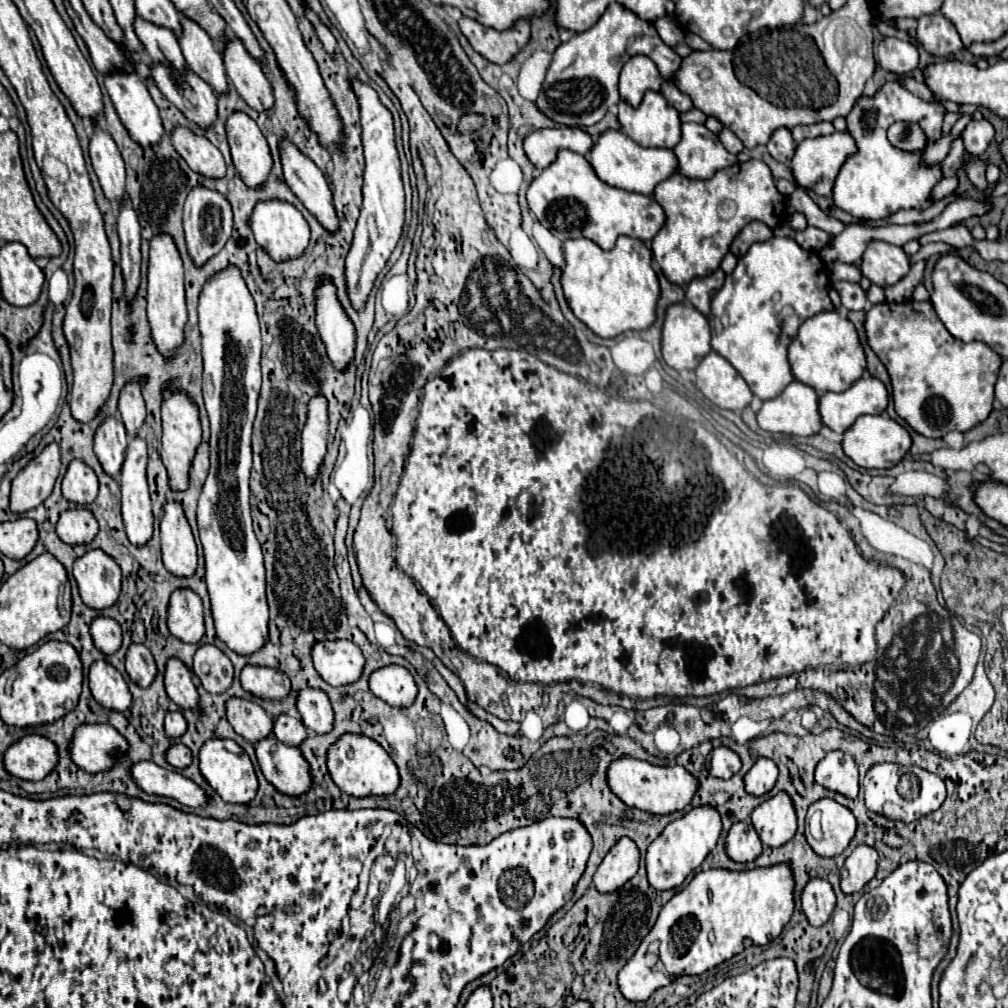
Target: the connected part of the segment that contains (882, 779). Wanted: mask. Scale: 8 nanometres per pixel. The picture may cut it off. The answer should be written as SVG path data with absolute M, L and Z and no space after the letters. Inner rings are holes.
M879 763L873 765L867 775L865 775L865 805L869 811L875 811L879 815L885 815L889 819L899 819L903 823L911 823L917 821L921 817L925 817L927 813L937 811L943 801L945 801L945 783L925 771L925 769L911 769L911 767L903 767L903 765L895 765L895 763ZM901 779L909 781L909 787L901 787Z

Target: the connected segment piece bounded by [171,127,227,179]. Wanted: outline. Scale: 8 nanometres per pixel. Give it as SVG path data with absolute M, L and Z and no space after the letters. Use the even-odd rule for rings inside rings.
M177 127L171 135L175 151L187 161L187 165L201 173L207 179L223 179L225 177L225 161L217 147L213 147L205 137L193 135L185 127Z

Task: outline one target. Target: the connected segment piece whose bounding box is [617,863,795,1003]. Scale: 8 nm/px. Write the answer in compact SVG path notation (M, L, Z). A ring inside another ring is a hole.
M773 865L773 867L757 867L749 871L727 871L727 869L709 869L699 871L691 883L673 895L661 909L653 929L637 947L635 955L625 963L625 967L617 975L617 985L621 995L627 1001L641 1003L647 1001L657 989L673 983L683 975L701 975L715 965L731 959L733 955L743 951L743 941L751 939L753 945L765 945L781 935L783 927L793 915L793 875L789 865ZM709 933L715 935L715 941L709 941ZM651 941L661 941L657 953L647 953Z

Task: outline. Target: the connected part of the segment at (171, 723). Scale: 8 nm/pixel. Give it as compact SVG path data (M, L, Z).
M169 711L165 715L165 733L171 739L179 739L187 729L187 721L181 711Z

